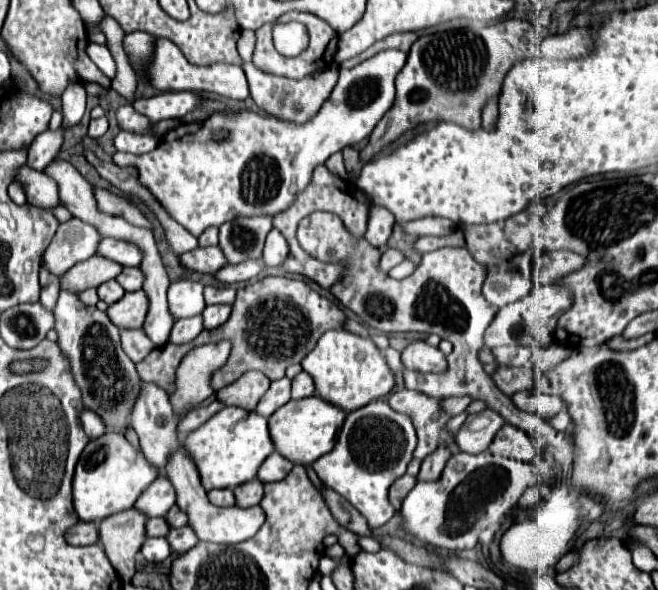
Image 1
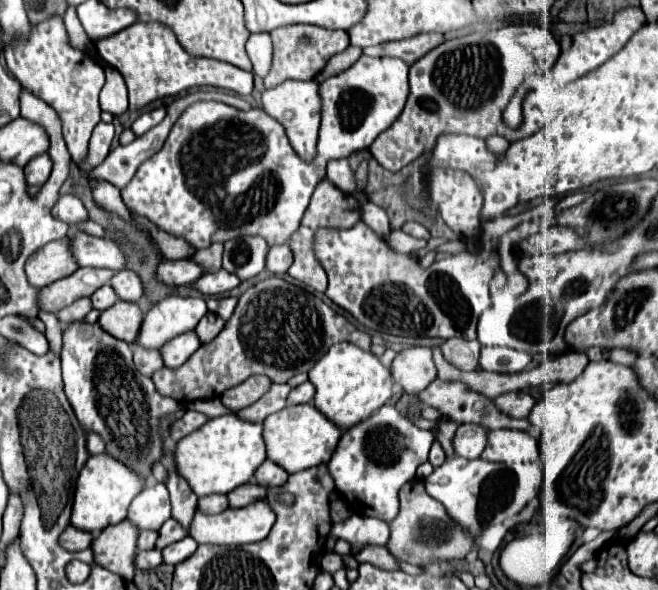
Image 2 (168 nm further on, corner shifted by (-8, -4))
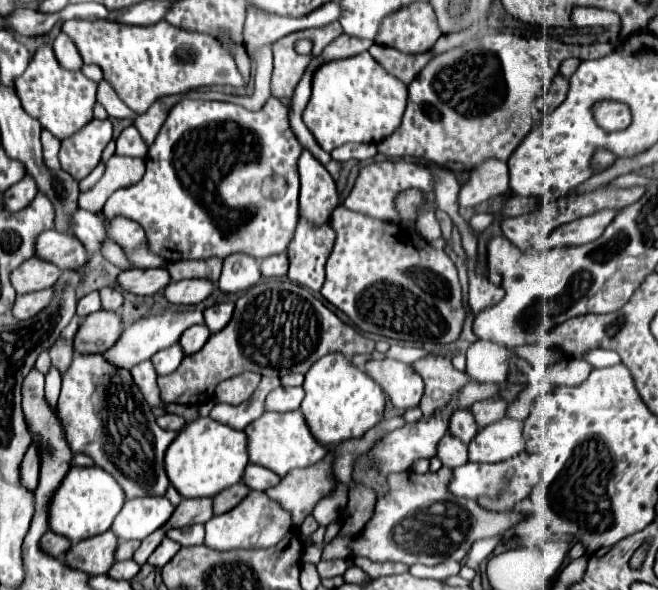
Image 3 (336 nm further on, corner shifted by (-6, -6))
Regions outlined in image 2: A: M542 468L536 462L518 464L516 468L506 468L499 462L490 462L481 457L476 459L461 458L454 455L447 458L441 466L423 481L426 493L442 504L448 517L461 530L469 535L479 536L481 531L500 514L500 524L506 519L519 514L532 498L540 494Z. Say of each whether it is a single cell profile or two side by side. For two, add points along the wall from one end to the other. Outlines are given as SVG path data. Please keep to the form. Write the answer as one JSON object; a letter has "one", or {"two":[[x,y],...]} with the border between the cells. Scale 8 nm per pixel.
{"A":"one"}

